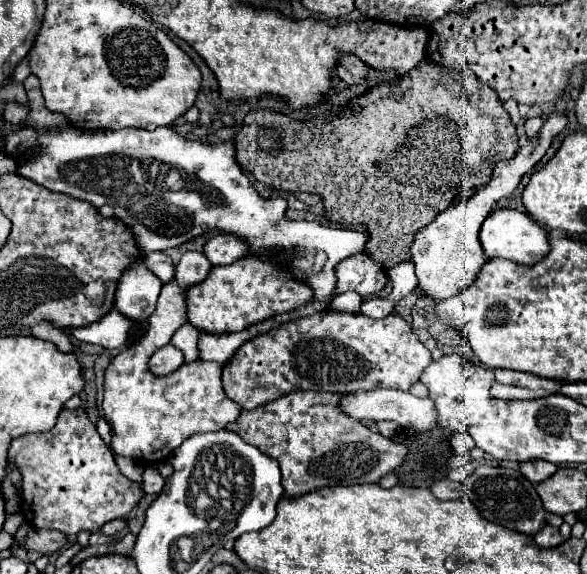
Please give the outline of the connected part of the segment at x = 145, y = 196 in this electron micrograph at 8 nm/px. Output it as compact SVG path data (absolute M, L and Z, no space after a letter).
M73 126L61 130L47 130L39 134L33 148L29 148L17 162L17 172L35 184L85 200L95 208L105 204L119 204L119 220L125 222L143 254L167 250L185 244L213 226L227 226L227 232L237 234L251 244L251 252L263 254L269 250L285 256L301 280L309 280L317 302L269 318L261 326L243 330L241 334L199 336L201 360L225 364L249 340L279 328L281 324L319 314L327 308L335 286L335 266L349 254L365 248L369 234L365 230L349 230L320 225L314 222L287 222L287 200L265 200L251 186L245 172L235 162L235 148L231 142L205 144L181 138L171 128L157 128L153 132L139 128L125 130L79 130Z

